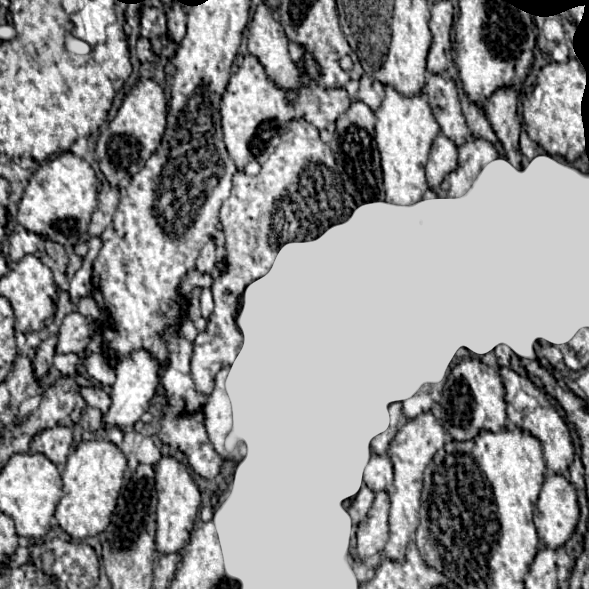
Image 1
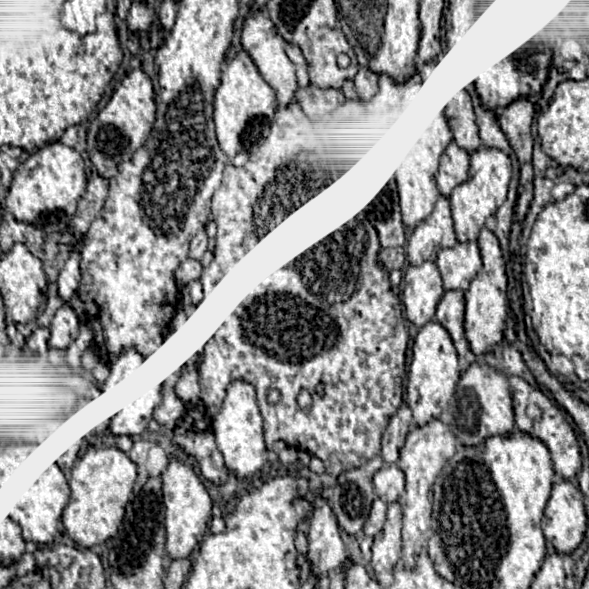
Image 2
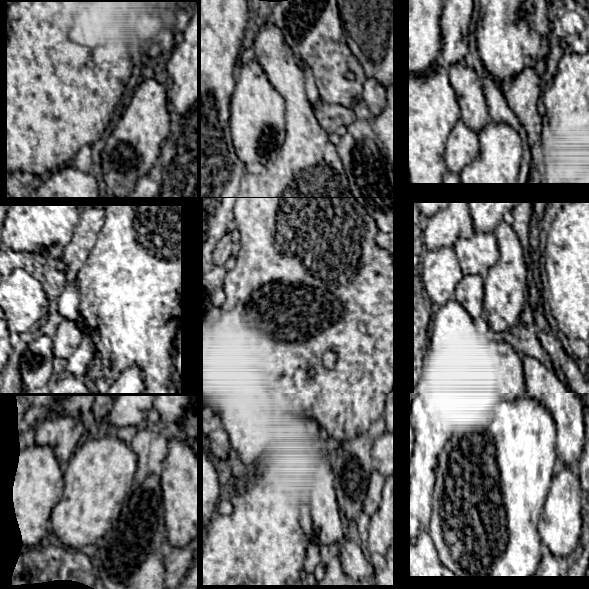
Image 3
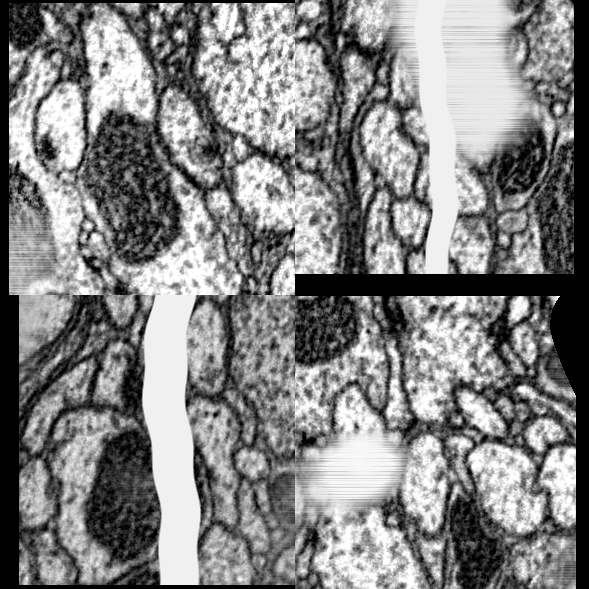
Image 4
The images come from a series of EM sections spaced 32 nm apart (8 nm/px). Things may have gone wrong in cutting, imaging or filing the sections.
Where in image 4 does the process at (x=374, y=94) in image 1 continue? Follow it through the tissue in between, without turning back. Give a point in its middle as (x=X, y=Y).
(x=517, y=49)

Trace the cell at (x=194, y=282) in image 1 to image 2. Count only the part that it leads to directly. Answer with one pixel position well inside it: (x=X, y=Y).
(x=191, y=270)

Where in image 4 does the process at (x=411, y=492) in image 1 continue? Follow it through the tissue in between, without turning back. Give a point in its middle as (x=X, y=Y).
(x=209, y=423)

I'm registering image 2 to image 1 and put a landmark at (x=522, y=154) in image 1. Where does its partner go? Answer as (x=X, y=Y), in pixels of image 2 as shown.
(x=534, y=166)

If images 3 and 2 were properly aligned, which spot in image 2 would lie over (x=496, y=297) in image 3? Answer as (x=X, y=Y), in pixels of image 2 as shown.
(x=476, y=311)

